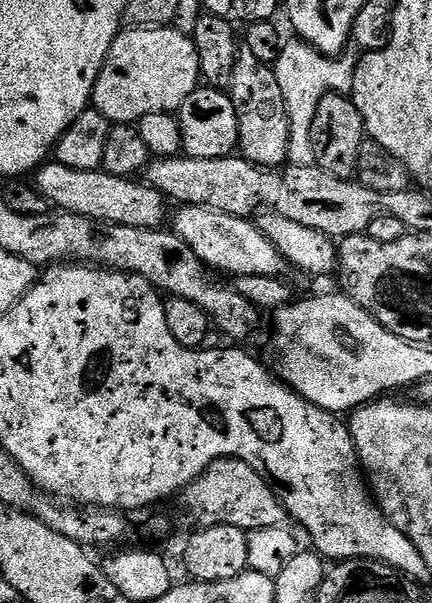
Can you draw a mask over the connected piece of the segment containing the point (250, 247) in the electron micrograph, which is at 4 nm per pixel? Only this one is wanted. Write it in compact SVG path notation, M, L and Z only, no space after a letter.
M183 205L176 211L175 218L174 215L172 218L172 230L185 241L207 269L214 272L218 270L231 277L279 277L284 274L284 270L287 271L286 260L253 221L194 205Z

